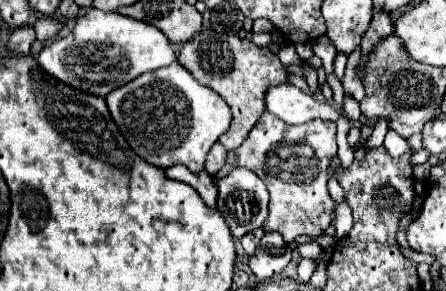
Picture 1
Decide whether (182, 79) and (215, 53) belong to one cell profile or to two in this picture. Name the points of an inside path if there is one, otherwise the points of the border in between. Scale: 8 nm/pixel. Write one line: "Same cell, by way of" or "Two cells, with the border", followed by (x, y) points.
Two cells, with the border (177, 61), (184, 65), (184, 68), (200, 84), (215, 90), (230, 107), (232, 113), (230, 127), (220, 136), (218, 141)

